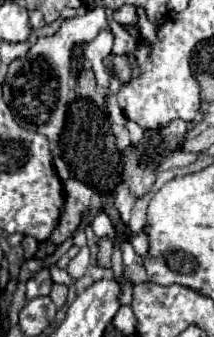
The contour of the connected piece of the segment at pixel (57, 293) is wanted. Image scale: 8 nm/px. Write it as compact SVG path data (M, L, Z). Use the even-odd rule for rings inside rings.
M54 284L52 290L50 290L50 298L52 298L52 302L54 302L58 308L64 306L66 294L68 294L68 286L64 286L64 284Z

